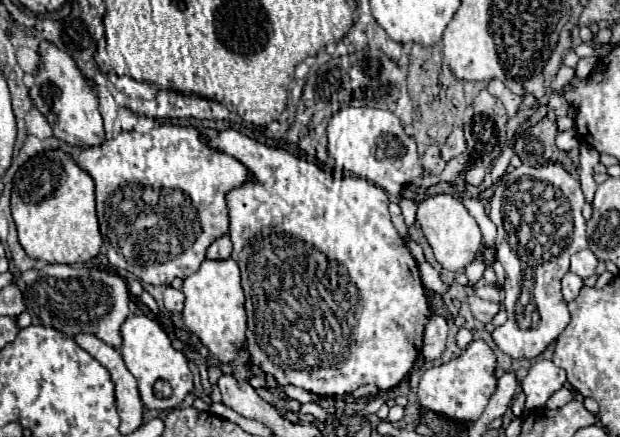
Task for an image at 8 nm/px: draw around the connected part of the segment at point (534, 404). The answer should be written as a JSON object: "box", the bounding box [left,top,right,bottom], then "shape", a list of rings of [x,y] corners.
{"box":[522,361,566,411],"shape":[[[538,361],[530,367],[528,375],[522,381],[526,393],[526,409],[538,411],[544,407],[550,395],[562,389],[566,383],[566,371],[556,367],[552,361]]]}

